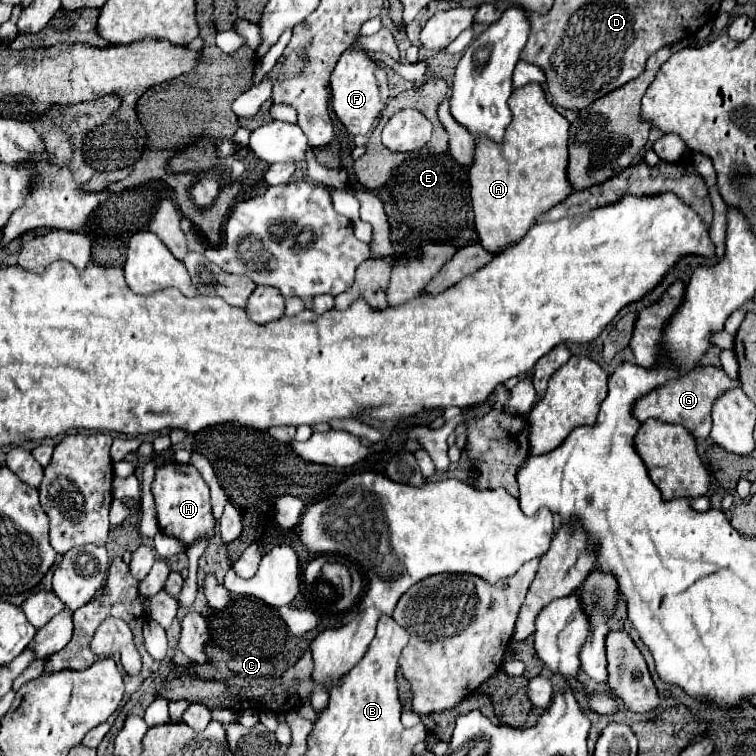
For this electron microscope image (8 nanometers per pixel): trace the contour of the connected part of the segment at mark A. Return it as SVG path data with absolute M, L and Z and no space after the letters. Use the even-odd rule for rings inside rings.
M536 83L514 89L508 105L514 117L506 129L504 143L492 143L482 137L468 173L480 245L492 253L500 253L520 241L542 213L572 193L566 173L570 123L546 101L542 87Z

